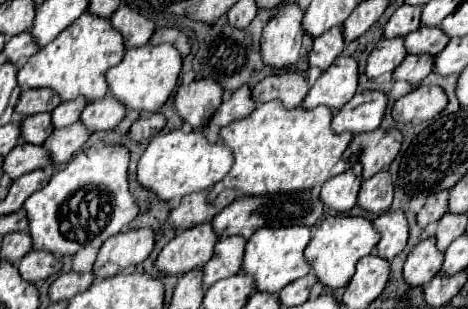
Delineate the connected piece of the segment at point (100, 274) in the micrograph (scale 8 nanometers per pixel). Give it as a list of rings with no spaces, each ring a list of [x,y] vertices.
[[[149,228],[125,230],[117,236],[105,240],[99,248],[97,260],[93,264],[95,278],[109,278],[125,268],[137,266],[153,250],[153,232]]]

